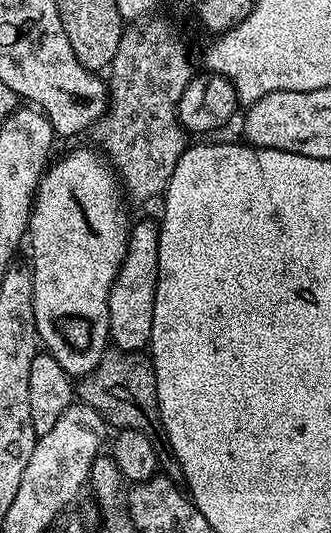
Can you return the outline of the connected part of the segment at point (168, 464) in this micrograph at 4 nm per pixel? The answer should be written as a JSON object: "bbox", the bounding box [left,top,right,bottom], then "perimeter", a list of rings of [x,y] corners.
{"bbox":[77,348,182,479],"perimeter":[[[112,348],[104,353],[101,363],[97,363],[94,371],[78,382],[77,397],[82,404],[96,409],[108,426],[116,430],[136,429],[146,433],[157,451],[162,472],[172,479],[182,478],[181,467],[173,455],[171,444],[163,434],[157,403],[155,368],[142,352],[125,353],[122,349]]]}

